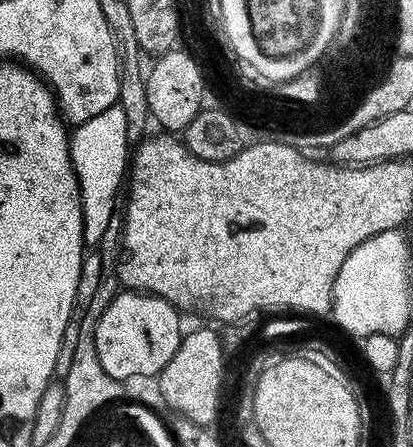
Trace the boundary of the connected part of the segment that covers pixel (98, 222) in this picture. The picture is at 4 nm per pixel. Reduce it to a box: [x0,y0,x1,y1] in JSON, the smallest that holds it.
[69,104,131,244]

